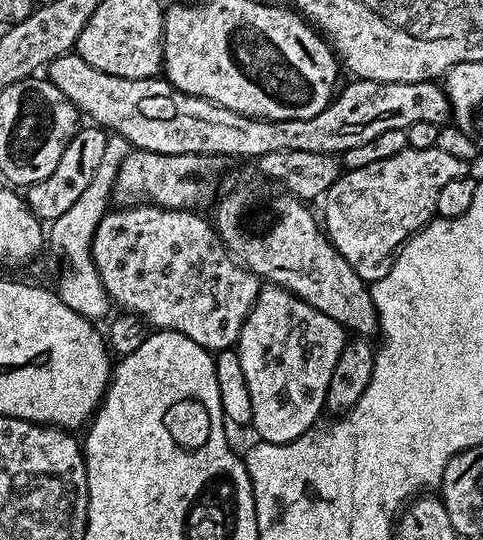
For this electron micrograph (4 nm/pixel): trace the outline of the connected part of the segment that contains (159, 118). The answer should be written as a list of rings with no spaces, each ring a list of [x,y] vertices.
[[[74,52],[70,54],[63,54],[60,58],[57,60],[53,60],[50,62],[48,66],[45,68],[45,74],[46,77],[51,81],[52,84],[54,84],[55,87],[57,87],[60,92],[65,95],[68,100],[70,100],[73,105],[75,105],[75,109],[79,111],[80,115],[86,116],[87,114],[92,123],[96,126],[102,126],[104,130],[110,132],[112,135],[118,136],[122,141],[130,142],[132,147],[136,150],[148,150],[149,152],[155,152],[155,153],[171,153],[171,154],[221,154],[224,157],[226,157],[228,160],[234,160],[234,158],[251,158],[251,160],[258,160],[261,156],[265,156],[269,152],[285,152],[288,150],[289,152],[325,152],[326,154],[334,154],[336,156],[342,155],[344,150],[348,150],[349,148],[353,148],[357,144],[365,144],[365,140],[373,140],[373,136],[381,136],[381,132],[393,132],[394,130],[406,130],[410,131],[412,129],[411,126],[415,126],[418,124],[418,122],[428,122],[429,125],[431,125],[431,128],[438,128],[444,123],[448,121],[448,119],[451,118],[451,105],[449,104],[449,100],[447,99],[447,92],[446,89],[438,81],[432,80],[430,82],[378,82],[377,80],[365,80],[364,78],[360,78],[358,80],[351,80],[351,83],[348,84],[347,87],[340,89],[338,93],[334,95],[331,99],[331,103],[324,108],[321,112],[317,112],[317,116],[309,116],[305,120],[273,120],[272,122],[269,121],[268,118],[250,118],[249,116],[245,116],[244,114],[238,114],[237,112],[233,112],[229,108],[225,108],[221,104],[217,104],[216,102],[210,102],[209,100],[205,100],[204,98],[198,98],[197,96],[189,96],[185,92],[181,92],[178,90],[175,86],[172,86],[170,82],[164,80],[162,77],[156,76],[153,78],[122,78],[121,76],[109,76],[109,72],[101,72],[97,68],[93,68],[89,64],[85,64],[85,60],[81,60],[81,56],[79,54],[76,54]]]

